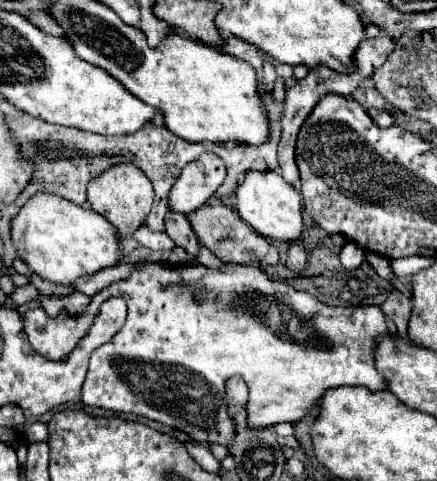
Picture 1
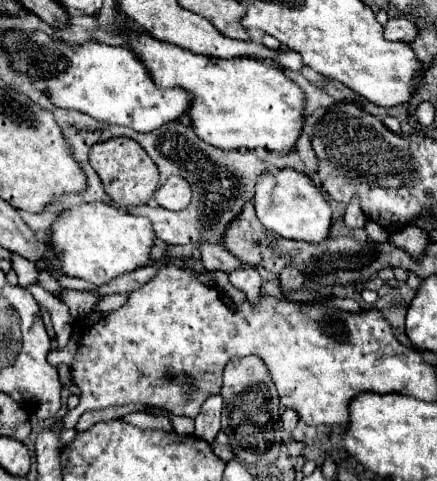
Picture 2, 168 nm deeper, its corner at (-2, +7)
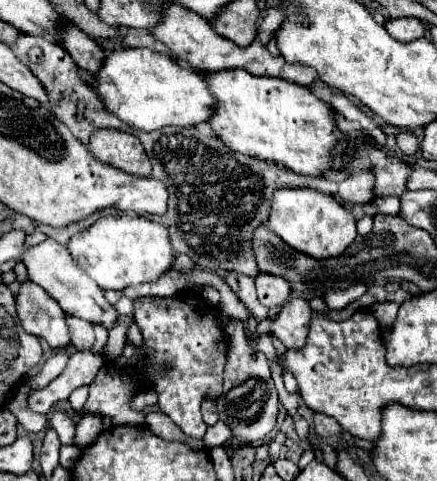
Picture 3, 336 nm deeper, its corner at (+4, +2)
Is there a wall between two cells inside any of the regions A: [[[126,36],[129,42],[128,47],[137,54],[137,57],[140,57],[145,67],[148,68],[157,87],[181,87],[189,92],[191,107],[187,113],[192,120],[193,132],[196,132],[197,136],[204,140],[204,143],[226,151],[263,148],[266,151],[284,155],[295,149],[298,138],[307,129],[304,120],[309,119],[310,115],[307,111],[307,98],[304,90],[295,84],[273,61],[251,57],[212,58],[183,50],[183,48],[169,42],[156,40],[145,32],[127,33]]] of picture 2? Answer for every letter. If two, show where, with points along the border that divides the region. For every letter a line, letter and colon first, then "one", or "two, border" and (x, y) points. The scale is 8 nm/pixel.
A: one

